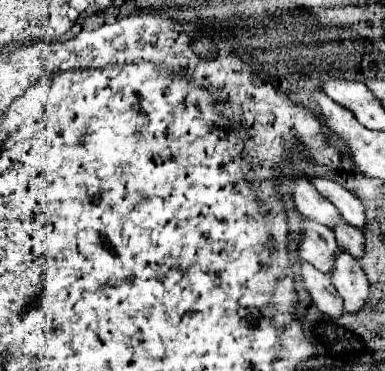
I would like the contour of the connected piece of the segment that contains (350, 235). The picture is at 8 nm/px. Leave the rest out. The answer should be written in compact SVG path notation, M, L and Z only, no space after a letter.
M341 220L337 226L335 226L335 238L337 238L337 244L341 250L345 250L347 254L353 254L355 258L363 258L365 254L365 238L363 238L363 232L349 226L345 220Z

